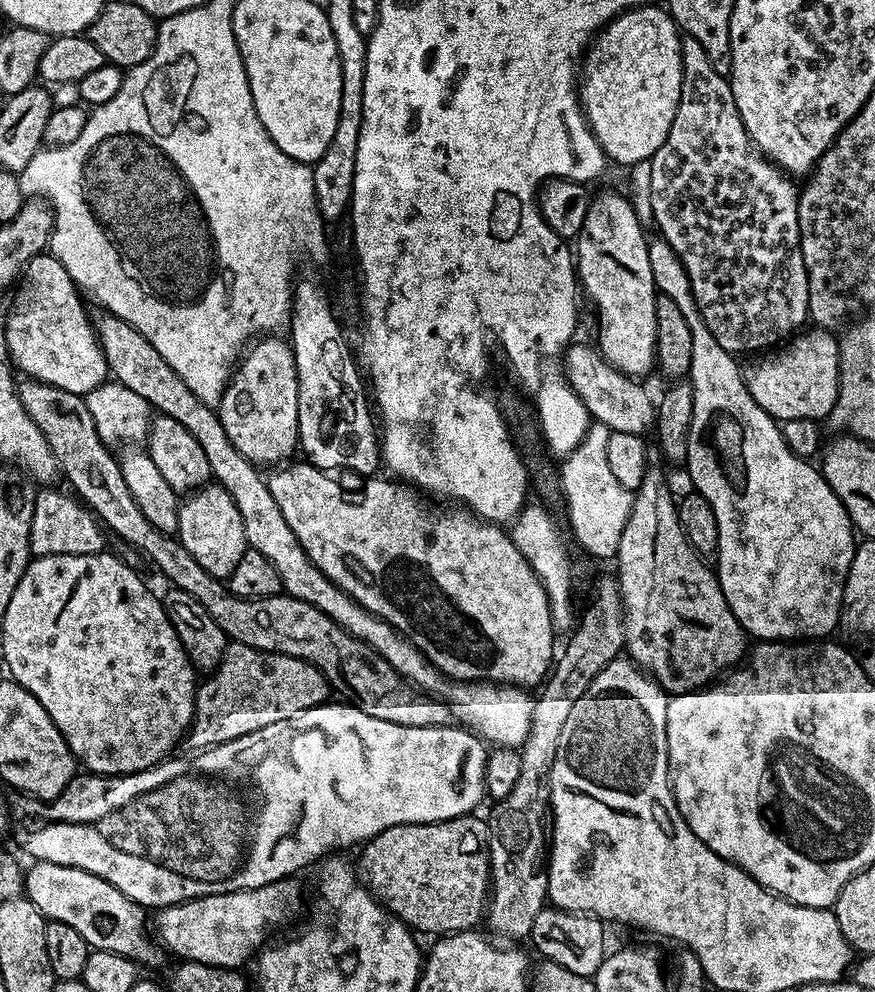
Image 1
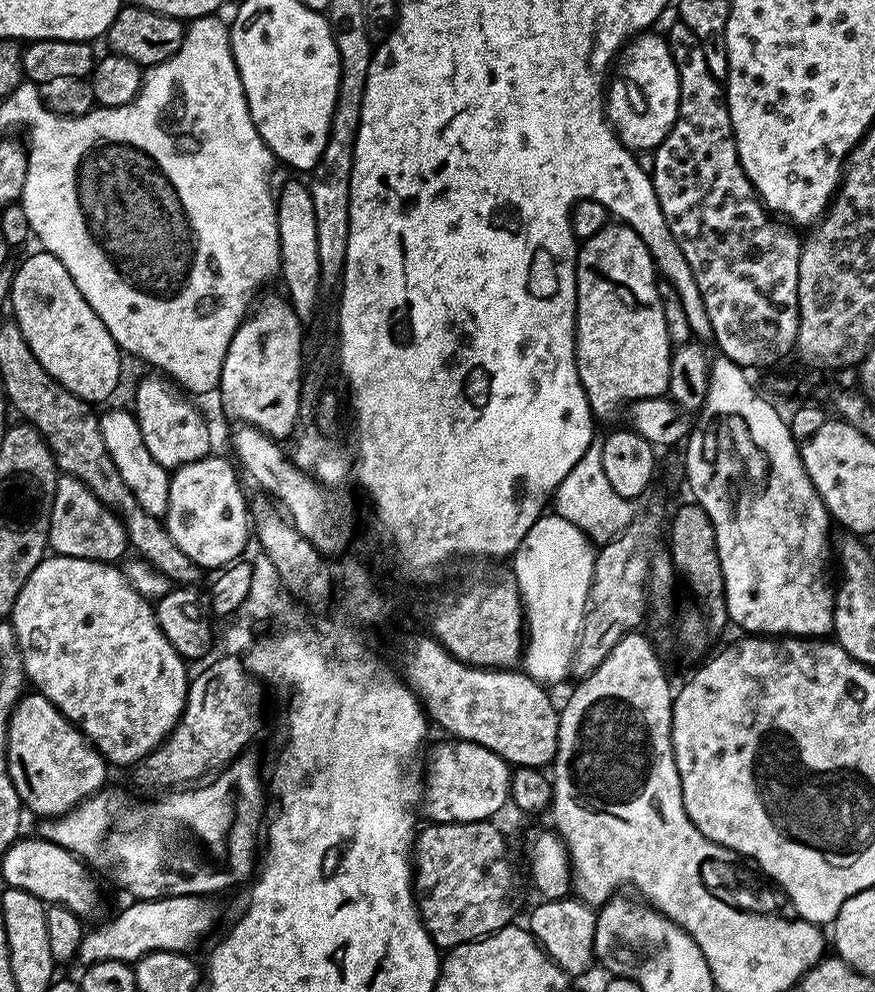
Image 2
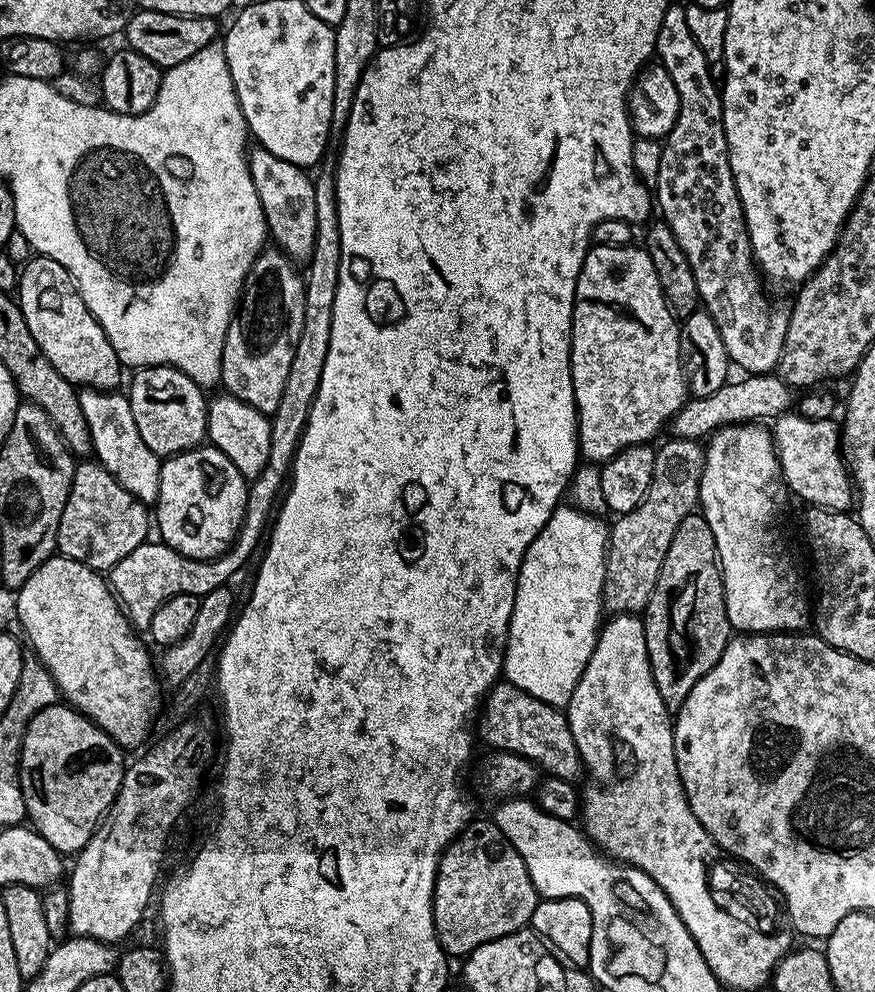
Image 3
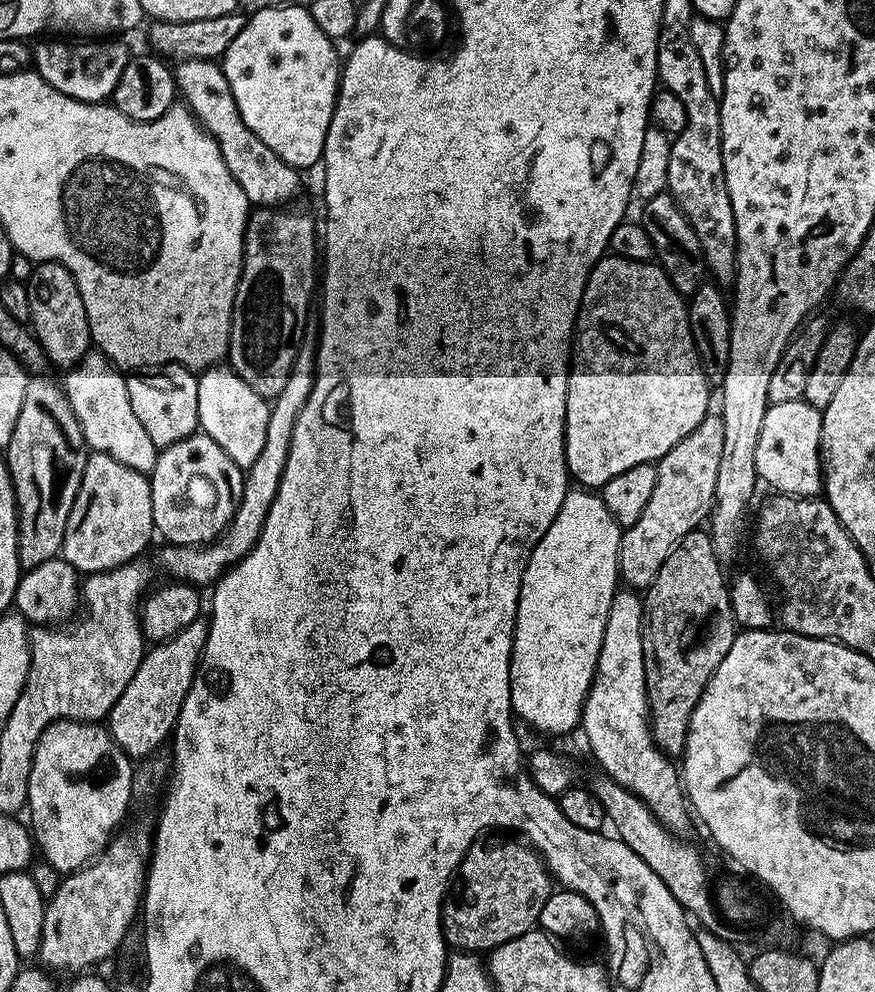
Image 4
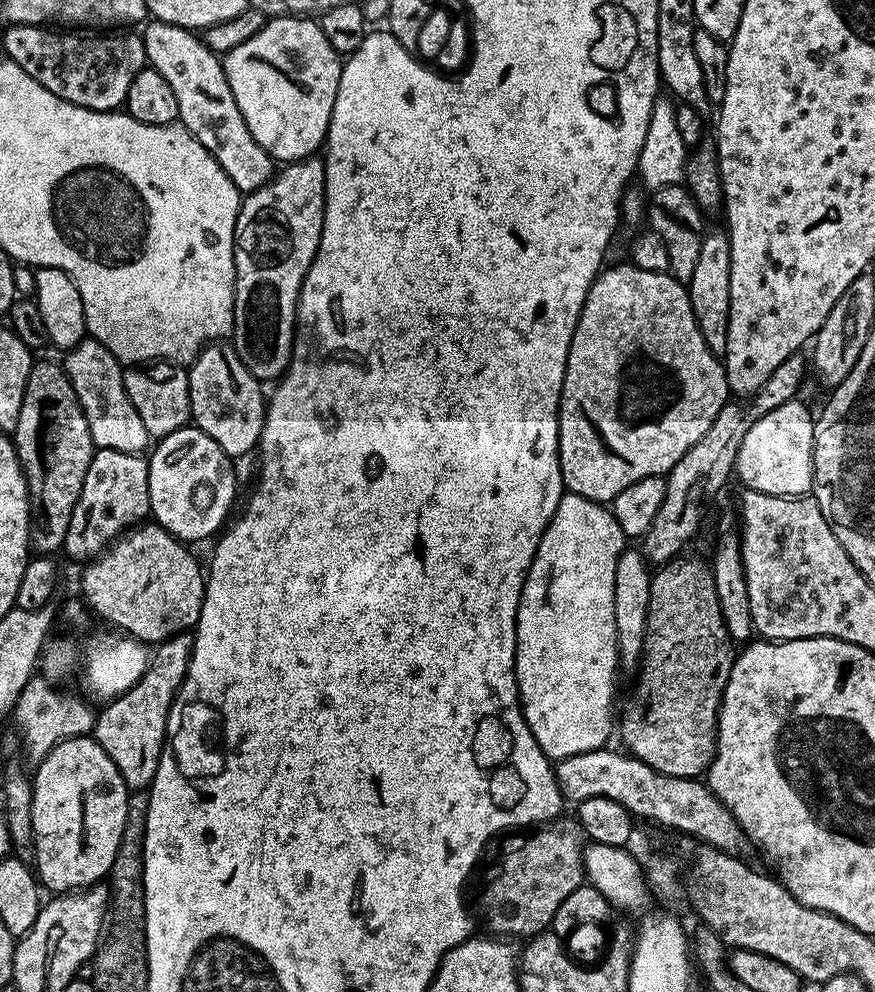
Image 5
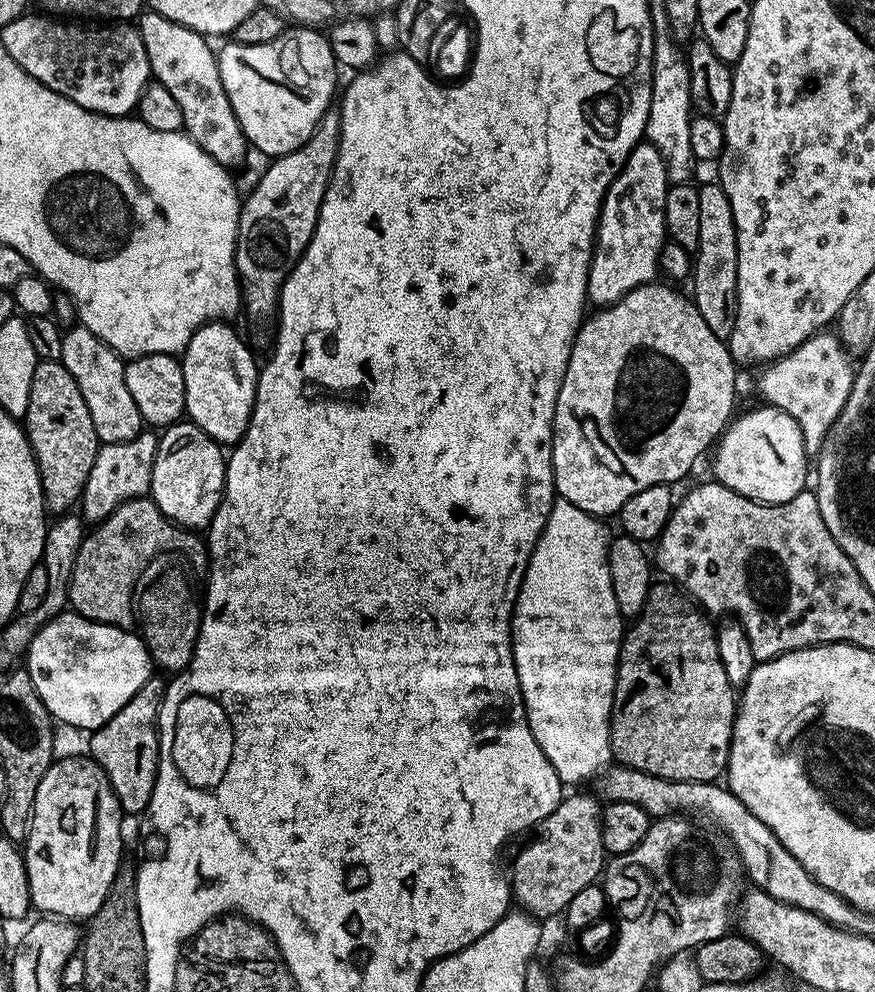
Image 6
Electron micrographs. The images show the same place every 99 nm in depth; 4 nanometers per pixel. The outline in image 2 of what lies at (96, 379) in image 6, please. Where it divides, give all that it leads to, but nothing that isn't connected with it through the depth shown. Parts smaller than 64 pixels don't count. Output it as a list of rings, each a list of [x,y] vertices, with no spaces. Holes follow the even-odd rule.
[[[112,408],[109,412],[99,413],[100,429],[102,430],[102,442],[106,442],[106,450],[110,450],[110,458],[114,460],[114,466],[118,466],[118,474],[122,474],[122,482],[130,488],[130,494],[138,498],[138,506],[146,510],[146,514],[151,516],[167,517],[170,506],[170,472],[163,468],[158,462],[154,462],[154,457],[150,455],[150,450],[146,450],[146,441],[142,439],[142,430],[138,426],[135,415],[124,408]]]

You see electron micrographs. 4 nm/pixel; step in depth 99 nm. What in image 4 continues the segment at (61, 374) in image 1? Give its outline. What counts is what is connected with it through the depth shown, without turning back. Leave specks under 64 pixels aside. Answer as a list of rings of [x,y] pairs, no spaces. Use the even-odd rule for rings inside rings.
[[[43,261],[32,272],[27,283],[30,294],[31,327],[49,361],[62,370],[75,367],[89,351],[91,336],[82,298],[76,280],[65,267],[55,261]]]

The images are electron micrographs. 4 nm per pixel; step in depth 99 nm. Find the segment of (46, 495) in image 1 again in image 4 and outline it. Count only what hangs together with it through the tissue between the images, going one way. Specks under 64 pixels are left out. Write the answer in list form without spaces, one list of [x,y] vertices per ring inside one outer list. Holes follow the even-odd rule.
[[[89,451],[78,498],[74,498],[70,518],[66,518],[62,559],[80,574],[117,568],[145,555],[155,527],[151,479],[143,472],[130,470],[130,466],[122,466],[122,462],[114,462],[110,454]]]

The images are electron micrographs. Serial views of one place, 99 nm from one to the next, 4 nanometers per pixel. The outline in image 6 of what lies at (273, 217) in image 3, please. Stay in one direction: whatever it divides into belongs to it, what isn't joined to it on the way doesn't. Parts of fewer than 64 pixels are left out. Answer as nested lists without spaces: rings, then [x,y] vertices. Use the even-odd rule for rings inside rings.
[[[151,10],[143,11],[140,14],[138,27],[142,46],[146,46],[146,58],[152,67],[155,83],[166,86],[166,90],[170,90],[170,95],[178,101],[178,106],[182,106],[183,131],[195,144],[202,146],[202,150],[206,150],[206,154],[210,154],[210,158],[214,158],[214,162],[218,162],[229,170],[235,169],[235,164],[242,163],[244,155],[250,152],[250,145],[234,114],[234,106],[230,106],[230,98],[226,98],[226,90],[222,86],[220,62],[214,48],[212,52],[211,46],[208,45],[211,43],[199,32],[190,30]]]

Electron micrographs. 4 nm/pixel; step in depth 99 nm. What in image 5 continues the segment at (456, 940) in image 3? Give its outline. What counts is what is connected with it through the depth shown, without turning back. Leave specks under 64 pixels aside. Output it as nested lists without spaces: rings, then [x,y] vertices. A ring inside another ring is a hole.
[[[560,818],[551,826],[540,826],[535,829],[533,836],[528,834],[512,834],[504,844],[504,853],[496,864],[496,873],[488,880],[484,893],[480,896],[480,904],[484,907],[484,920],[488,923],[489,933],[500,938],[524,936],[531,938],[545,931],[551,925],[554,914],[558,914],[558,906],[569,894],[574,894],[580,884],[585,883],[584,848],[581,833],[575,819]]]

